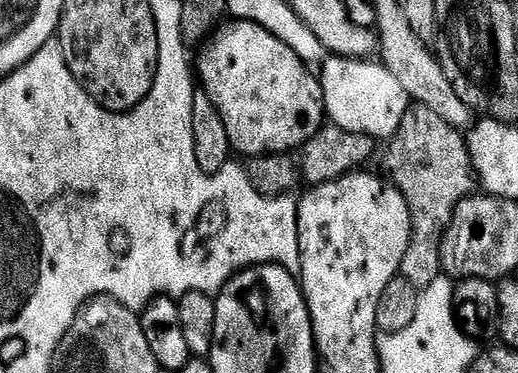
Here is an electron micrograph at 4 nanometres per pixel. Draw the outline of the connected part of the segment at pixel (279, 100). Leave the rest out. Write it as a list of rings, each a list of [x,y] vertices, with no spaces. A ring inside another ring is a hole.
[[[229,20],[208,37],[200,51],[199,84],[218,107],[233,150],[244,159],[265,153],[291,154],[324,128],[321,78],[315,77],[306,62],[266,27],[253,21]]]

